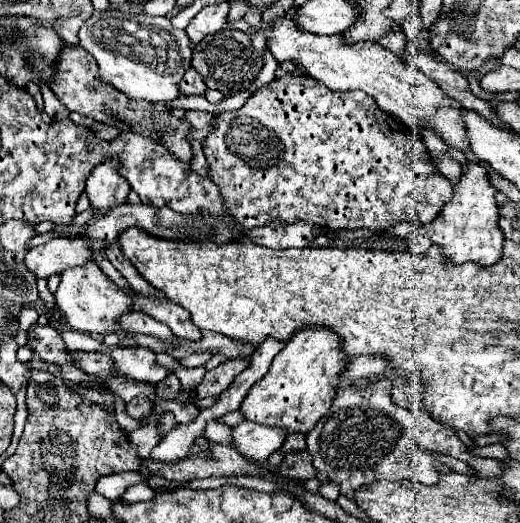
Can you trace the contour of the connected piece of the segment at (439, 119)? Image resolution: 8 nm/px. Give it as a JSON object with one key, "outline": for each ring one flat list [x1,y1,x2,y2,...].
{"outline":[[289,17,277,19,273,27,263,23,263,33,267,37,267,45,271,53,279,63,297,61,299,65,305,67,307,75,325,83,333,91,359,89,369,97,373,97,377,107,389,113,391,117,395,117,397,121,403,121,405,125,411,127,427,127,447,145,459,151,469,149,469,139,461,117,463,105,457,99,445,95,445,91,423,71,401,61,379,43,365,41,357,45,345,45,339,39,341,35,309,35,297,31,297,27,293,27,293,21]]}

